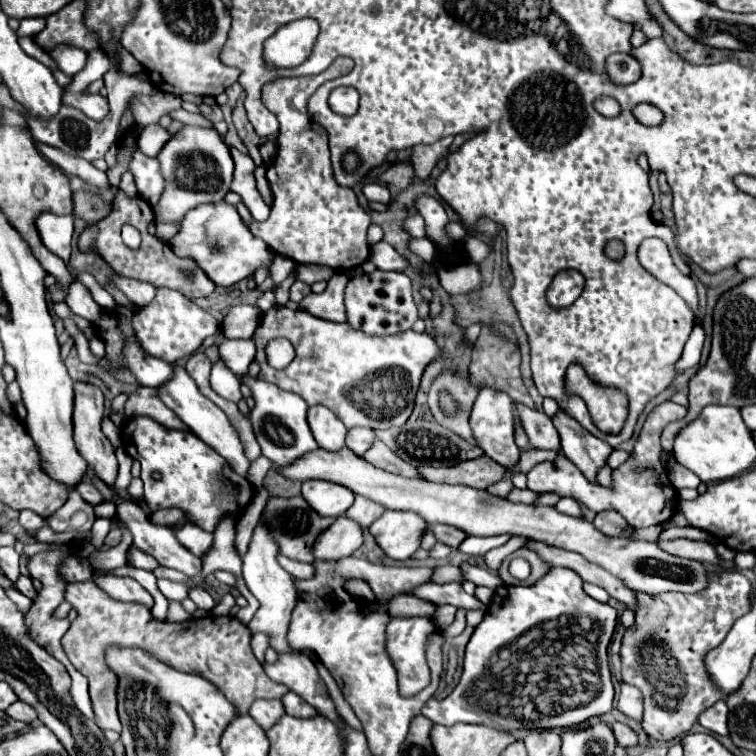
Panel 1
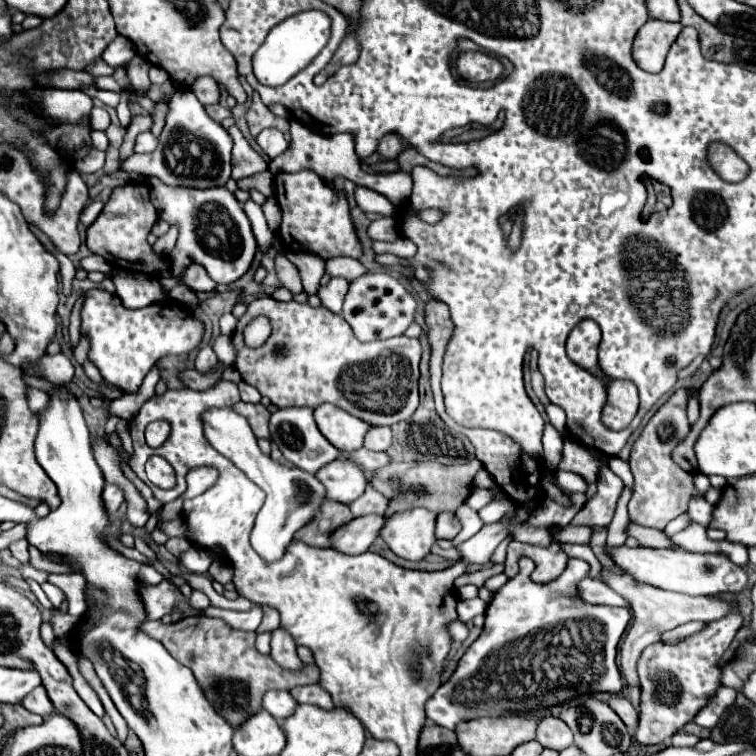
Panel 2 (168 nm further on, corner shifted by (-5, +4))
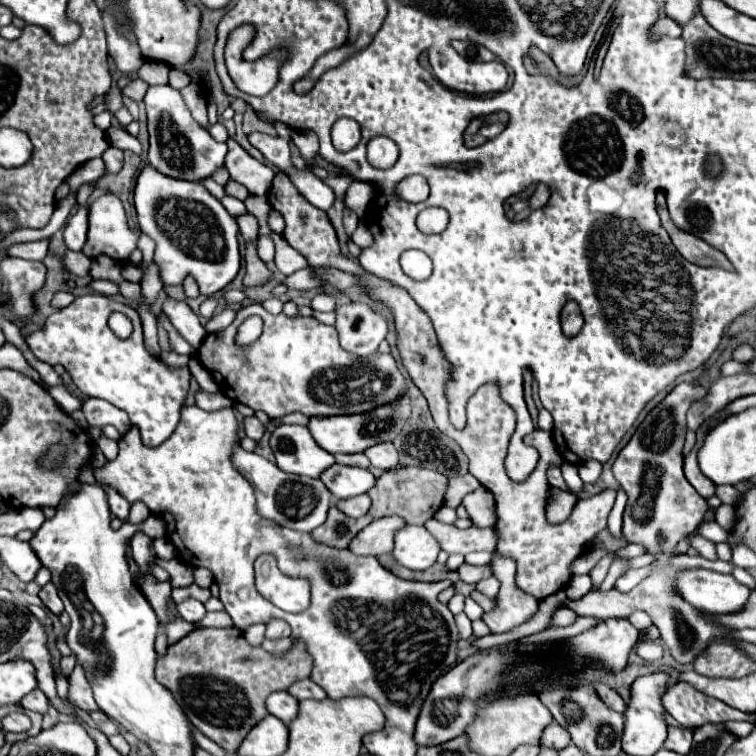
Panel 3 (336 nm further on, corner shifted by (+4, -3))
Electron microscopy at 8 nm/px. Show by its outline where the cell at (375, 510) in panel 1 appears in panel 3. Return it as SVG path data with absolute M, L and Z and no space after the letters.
M360 494L356 498L348 498L348 500L340 500L336 502L338 510L342 510L346 516L350 518L360 518L370 510L370 498L368 494Z

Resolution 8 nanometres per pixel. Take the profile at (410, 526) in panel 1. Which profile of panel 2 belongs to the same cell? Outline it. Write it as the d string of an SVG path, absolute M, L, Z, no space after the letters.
M417 507L395 513L387 519L381 537L399 557L421 561L431 553L435 539L435 513Z

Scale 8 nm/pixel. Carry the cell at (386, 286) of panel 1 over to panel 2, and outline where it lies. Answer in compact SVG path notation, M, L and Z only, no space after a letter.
M367 273L351 281L343 303L343 317L351 325L357 339L377 341L403 335L403 331L413 323L415 305L413 295L395 277L387 273Z

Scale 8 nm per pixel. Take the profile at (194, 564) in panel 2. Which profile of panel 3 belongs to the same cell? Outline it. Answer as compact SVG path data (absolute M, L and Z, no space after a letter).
M194 568L194 582L202 588L210 588L210 584L214 582L212 578L212 572L210 570L204 570L204 568Z

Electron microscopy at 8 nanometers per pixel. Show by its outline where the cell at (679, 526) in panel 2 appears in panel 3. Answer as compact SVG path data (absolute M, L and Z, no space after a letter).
M686 534L684 538L690 542L690 546L692 546L694 550L698 550L698 554L700 554L700 556L704 556L704 558L710 558L710 560L714 560L714 558L716 558L714 542L710 542L710 540L702 538L700 534Z

